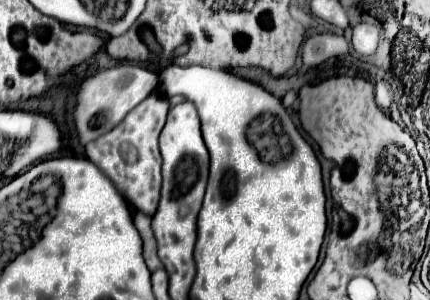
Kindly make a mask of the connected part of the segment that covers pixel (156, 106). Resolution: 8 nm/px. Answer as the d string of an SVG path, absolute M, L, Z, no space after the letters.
M150 93L144 103L134 107L122 123L118 123L112 131L100 135L92 143L84 147L86 157L116 185L116 189L122 193L128 203L146 213L152 215L158 207L160 197L160 165L162 157L158 151L158 135L166 123L166 115L170 109L168 97L160 97L156 93Z

